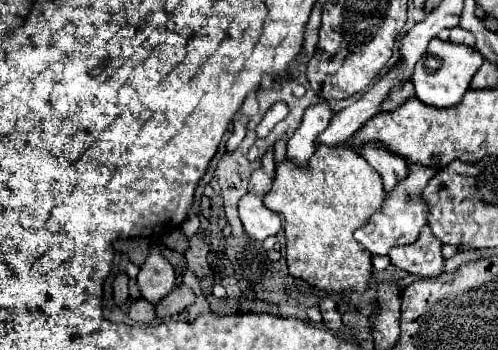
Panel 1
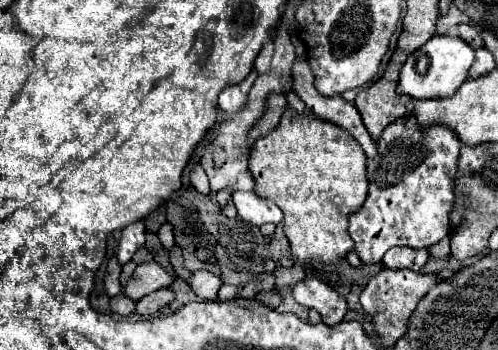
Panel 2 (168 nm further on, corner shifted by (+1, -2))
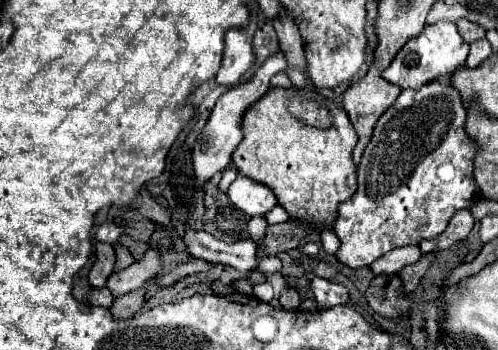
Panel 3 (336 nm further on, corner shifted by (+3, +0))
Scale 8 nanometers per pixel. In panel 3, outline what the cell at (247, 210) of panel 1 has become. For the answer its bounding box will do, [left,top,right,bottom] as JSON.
[227,174,277,216]

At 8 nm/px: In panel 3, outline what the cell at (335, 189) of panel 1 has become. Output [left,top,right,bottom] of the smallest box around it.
[233,88,357,228]

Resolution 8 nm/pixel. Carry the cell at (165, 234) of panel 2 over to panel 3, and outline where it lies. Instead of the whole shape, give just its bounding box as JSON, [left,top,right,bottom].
[105,246,161,296]

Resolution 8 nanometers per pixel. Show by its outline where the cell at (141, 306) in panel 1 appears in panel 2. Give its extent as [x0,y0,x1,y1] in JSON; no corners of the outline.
[111,294,135,316]

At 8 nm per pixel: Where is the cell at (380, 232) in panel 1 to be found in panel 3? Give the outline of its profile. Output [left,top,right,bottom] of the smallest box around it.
[333,80,479,268]

